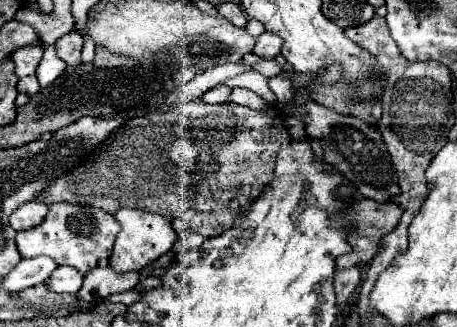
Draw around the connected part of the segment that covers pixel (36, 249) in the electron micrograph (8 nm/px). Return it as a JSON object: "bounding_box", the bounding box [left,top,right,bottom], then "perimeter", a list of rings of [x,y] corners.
{"bounding_box":[16,202,120,274],"perimeter":[[[64,202],[52,204],[48,208],[50,208],[48,216],[40,226],[16,234],[18,252],[22,254],[22,258],[46,254],[46,256],[52,256],[60,266],[62,264],[74,266],[82,274],[96,268],[100,258],[110,258],[112,244],[120,230],[112,214],[100,212],[100,208],[76,206],[76,204],[64,204]]]}

